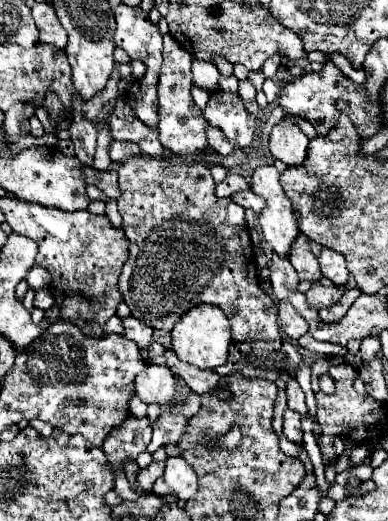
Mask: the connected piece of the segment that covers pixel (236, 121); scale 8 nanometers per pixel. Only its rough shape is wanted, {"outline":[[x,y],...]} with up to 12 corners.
{"outline":[[215,90],[203,110],[235,148],[249,148],[255,116],[233,92]]}

